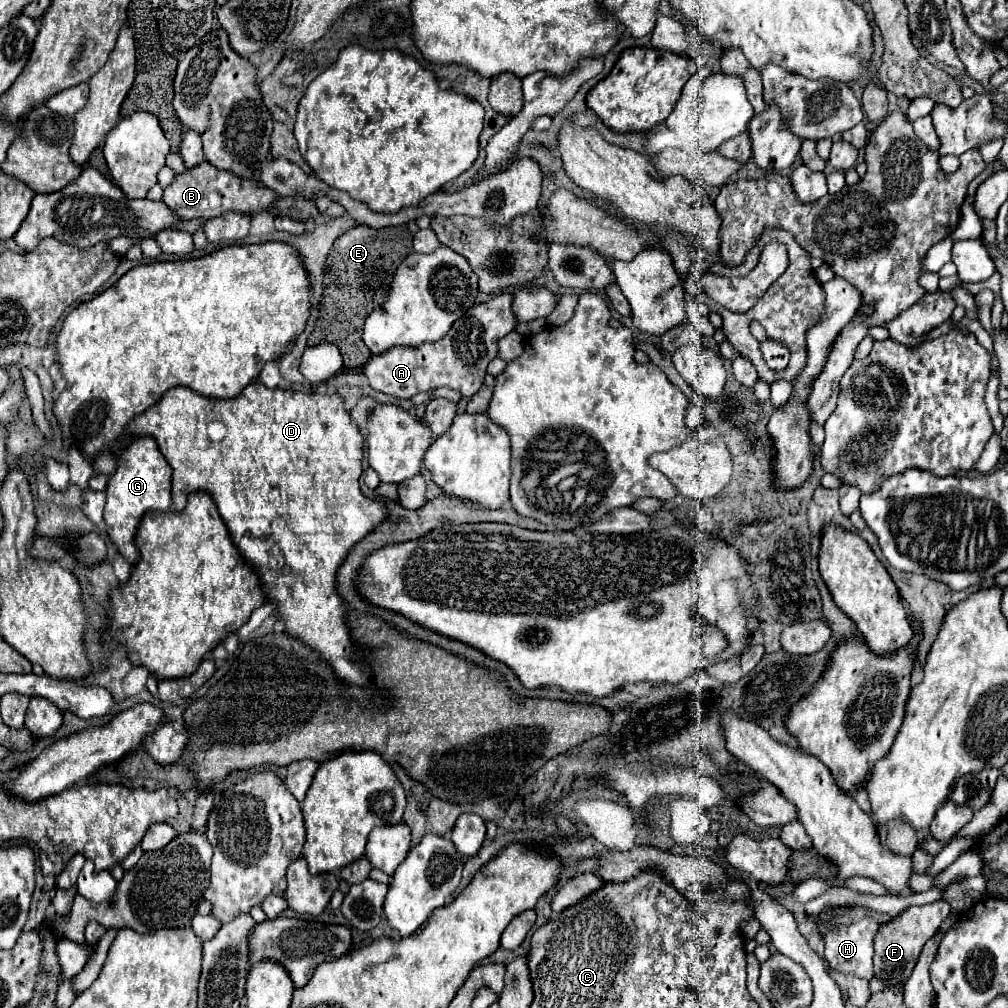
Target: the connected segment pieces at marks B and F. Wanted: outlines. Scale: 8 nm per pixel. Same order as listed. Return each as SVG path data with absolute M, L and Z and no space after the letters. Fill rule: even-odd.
M208 161L184 171L182 175L178 175L166 189L162 195L162 201L180 217L184 219L214 219L218 215L222 215L224 211L240 211L240 213L264 213L268 209L274 207L274 203L278 201L276 191L264 187L262 183L258 185L256 181L244 179L244 177L236 177L230 171L220 171L214 165L210 165Z
M934 901L920 907L908 907L898 917L890 919L888 923L882 923L874 937L874 969L876 977L882 977L888 985L900 987L908 981L918 955L924 947L924 943L936 935L940 923L950 915L950 905L946 901Z

